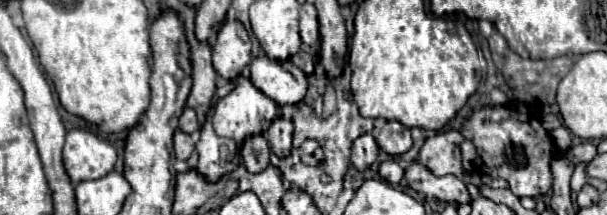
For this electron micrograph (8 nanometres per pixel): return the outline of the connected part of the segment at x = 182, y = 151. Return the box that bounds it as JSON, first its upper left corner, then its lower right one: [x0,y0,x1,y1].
[174,129,194,161]

